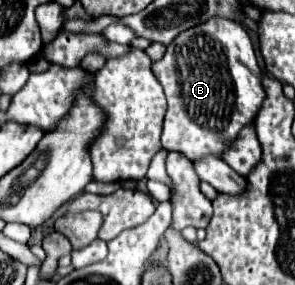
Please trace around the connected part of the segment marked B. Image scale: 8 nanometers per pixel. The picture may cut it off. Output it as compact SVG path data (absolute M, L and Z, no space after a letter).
M209 18L209 22L193 26L193 30L185 30L185 34L173 38L163 58L153 62L153 74L167 96L161 144L167 150L183 152L191 162L211 152L221 156L221 150L231 144L237 132L257 118L257 110L265 98L261 86L261 68L257 64L251 38L239 22L229 22L229 18Z

